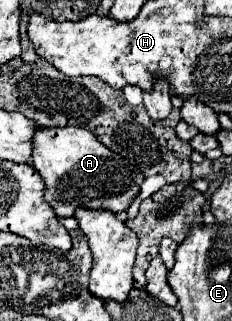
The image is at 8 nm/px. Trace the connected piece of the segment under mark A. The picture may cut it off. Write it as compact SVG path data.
M40 128L32 138L32 146L32 164L46 184L44 198L60 218L74 216L78 208L120 214L128 210L144 182L142 172L132 162L108 150L86 128Z

